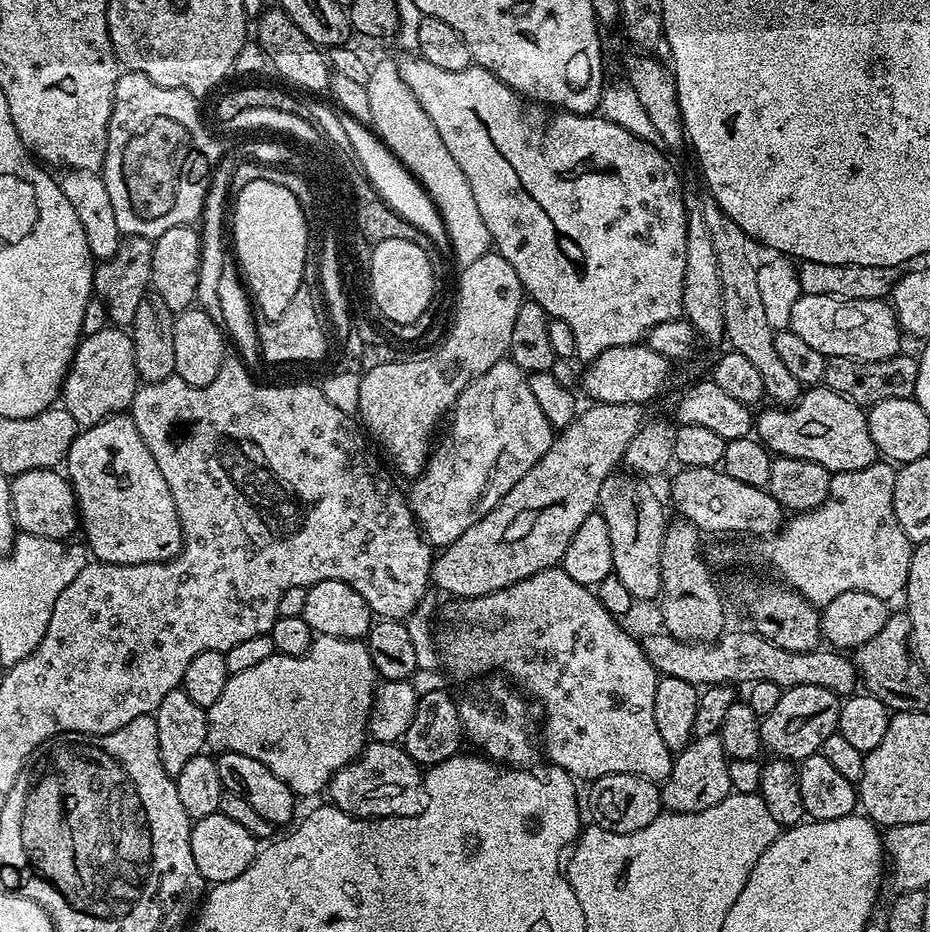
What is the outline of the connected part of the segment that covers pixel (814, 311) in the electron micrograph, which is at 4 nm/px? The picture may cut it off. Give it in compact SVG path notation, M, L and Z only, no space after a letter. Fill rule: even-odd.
M826 294L800 295L790 312L788 328L825 358L845 356L859 360L885 360L901 351L902 329L896 310L887 299L843 300Z

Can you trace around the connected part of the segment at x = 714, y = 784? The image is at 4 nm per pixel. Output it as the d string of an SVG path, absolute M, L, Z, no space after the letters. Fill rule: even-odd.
M719 735L695 737L692 743L687 744L681 752L675 753L670 774L660 788L661 805L669 812L701 812L710 810L710 806L718 806L718 802L725 800L732 792L728 761L728 755Z

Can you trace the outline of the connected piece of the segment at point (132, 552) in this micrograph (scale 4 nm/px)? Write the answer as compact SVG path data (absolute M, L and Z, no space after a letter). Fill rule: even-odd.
M117 414L115 416L108 416L102 422L98 422L93 428L77 431L74 442L68 451L66 475L69 484L72 486L72 493L76 495L78 520L82 525L82 532L84 528L85 538L83 537L83 539L86 541L86 547L89 553L91 553L99 563L163 564L165 560L172 560L180 554L180 550L184 546L184 535L182 534L182 526L178 518L178 510L174 506L174 498L170 494L170 486L166 486L166 478L162 478L162 470L158 470L158 462L154 462L154 456L150 454L146 442L142 442L142 434L138 434L138 430L134 426L131 415Z

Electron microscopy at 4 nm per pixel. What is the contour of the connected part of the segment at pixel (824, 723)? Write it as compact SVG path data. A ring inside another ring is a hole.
M794 686L783 689L778 706L760 722L760 743L772 751L773 757L799 762L819 753L822 742L838 731L836 723L840 717L841 697L835 696L822 686Z

